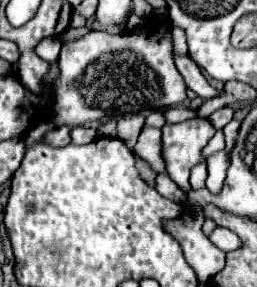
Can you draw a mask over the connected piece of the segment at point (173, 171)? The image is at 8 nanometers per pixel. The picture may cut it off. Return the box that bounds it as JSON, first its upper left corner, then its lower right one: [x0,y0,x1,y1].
[162,119,216,193]

